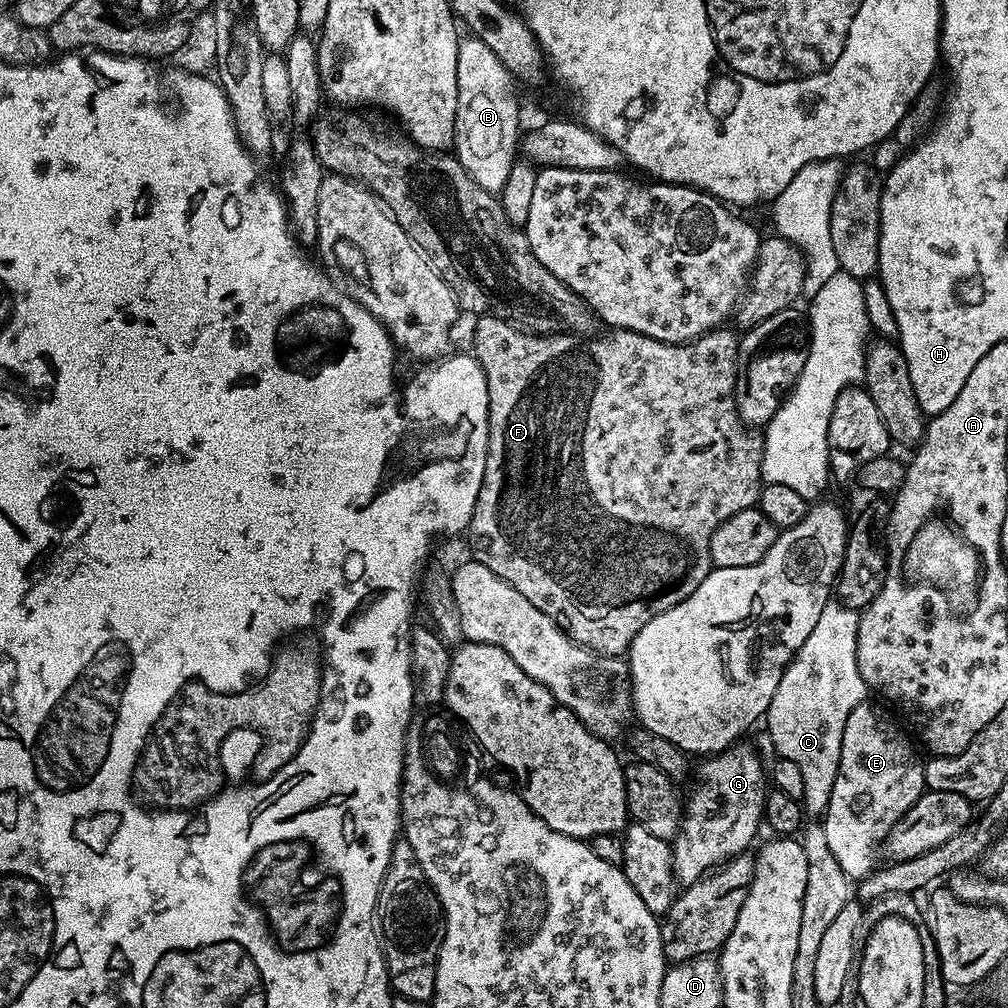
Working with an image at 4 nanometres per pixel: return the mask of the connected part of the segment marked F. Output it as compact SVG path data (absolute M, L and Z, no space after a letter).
M487 314L481 315L477 320L480 321L476 324L474 355L480 361L480 365L486 374L486 386L488 387L488 449L486 450L486 470L482 474L482 490L478 490L478 502L474 506L474 514L470 518L466 533L468 544L472 547L471 559L476 560L490 570L494 570L494 574L498 574L498 578L502 578L507 584L514 586L514 590L518 590L518 594L522 594L522 598L534 602L534 606L538 606L538 610L545 612L571 640L583 644L585 648L591 648L593 652L598 652L601 656L623 657L627 653L628 647L634 642L638 630L642 630L642 626L646 626L646 622L650 622L650 618L658 618L658 614L662 614L662 610L670 610L674 606L678 606L678 602L690 598L690 594L694 594L694 590L698 590L698 586L702 586L702 582L714 567L712 551L710 550L714 530L718 530L718 526L722 526L722 522L726 522L726 518L730 518L747 508L757 507L760 499L760 489L764 478L762 474L764 438L759 431L753 430L744 423L736 403L741 337L739 335L735 336L728 329L728 326L721 326L713 332L698 337L695 342L686 344L658 342L654 338L631 332L625 328L609 331L607 333L609 336L605 340L579 340L576 337L579 335L576 334L537 334L513 324L511 320L503 320L497 316Z

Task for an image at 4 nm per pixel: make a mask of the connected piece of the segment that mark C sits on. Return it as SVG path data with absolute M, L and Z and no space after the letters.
M830 602L818 617L818 626L810 630L810 638L802 642L794 659L782 674L778 690L768 707L768 736L783 759L798 765L802 782L806 782L802 807L805 813L827 813L834 790L834 778L840 765L842 730L854 706L865 703L870 689L858 674L856 643L858 642L857 609Z

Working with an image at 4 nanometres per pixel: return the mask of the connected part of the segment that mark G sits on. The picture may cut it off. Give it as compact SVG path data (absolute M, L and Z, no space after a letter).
M737 742L724 752L701 759L695 765L696 785L682 804L680 831L671 841L672 869L676 883L687 886L707 872L725 864L733 856L749 851L756 831L762 828L766 795L766 764L745 742Z

